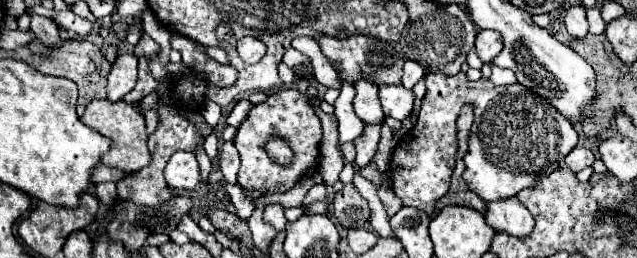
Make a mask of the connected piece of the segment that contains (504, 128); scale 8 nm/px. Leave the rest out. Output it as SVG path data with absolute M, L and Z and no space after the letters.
M459 72L455 76L445 76L445 74L429 74L425 76L427 84L427 94L423 98L421 110L417 124L409 134L399 140L393 158L391 158L391 182L395 194L403 200L403 206L411 206L417 210L427 212L429 216L435 214L435 200L439 200L447 190L451 182L451 172L453 172L453 162L455 162L455 152L457 152L457 126L455 120L459 116L459 110L465 104L473 106L473 126L469 134L469 150L465 154L465 182L471 192L481 196L487 202L501 200L501 198L511 198L523 188L535 186L539 178L545 174L551 174L555 168L559 168L561 160L577 146L577 132L571 126L571 122L555 108L551 106L545 98L539 94L533 94L533 90L521 86L521 84L511 84L511 86L495 86L491 80L477 80L471 82L467 80L465 72Z

